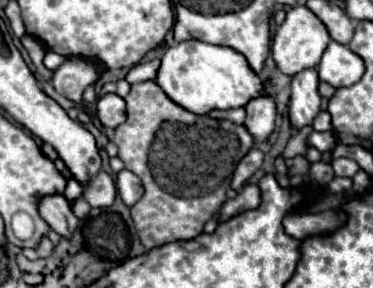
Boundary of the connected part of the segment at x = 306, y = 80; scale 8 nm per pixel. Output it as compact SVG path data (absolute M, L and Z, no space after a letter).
M305 69L293 77L289 121L295 131L301 131L305 125L311 125L315 115L321 111L321 97L317 93L317 85L319 77L315 69Z

